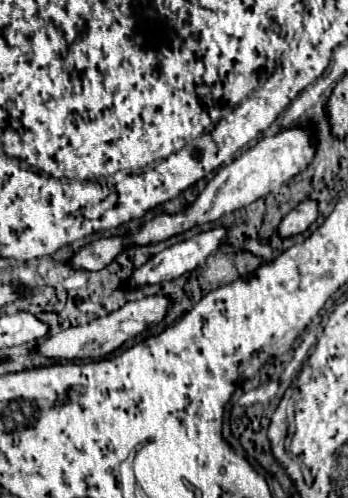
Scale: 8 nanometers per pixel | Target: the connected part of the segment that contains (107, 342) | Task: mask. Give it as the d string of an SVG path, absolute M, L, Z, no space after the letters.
M146 296L142 300L126 302L116 312L110 312L106 316L100 316L92 320L86 326L68 328L54 336L46 336L40 342L40 354L48 358L62 358L62 360L102 360L110 356L114 350L118 350L128 338L134 338L136 334L144 332L144 326L158 324L168 310L168 298L164 296Z

